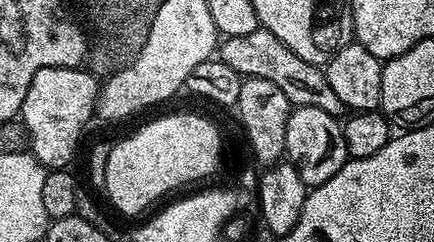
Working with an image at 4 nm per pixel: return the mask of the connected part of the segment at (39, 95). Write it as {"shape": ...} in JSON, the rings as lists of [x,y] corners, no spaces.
{"shape":[[[46,67],[30,79],[30,91],[26,91],[20,117],[28,128],[27,140],[28,137],[32,140],[30,152],[46,170],[55,171],[71,166],[80,132],[88,120],[93,120],[97,96],[97,78],[84,67]]]}

